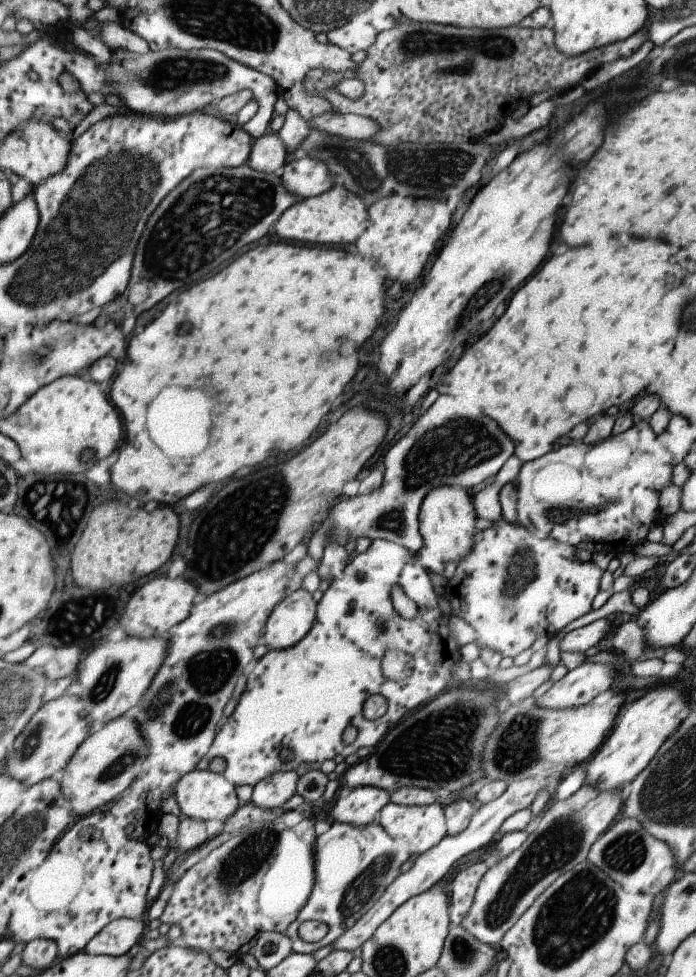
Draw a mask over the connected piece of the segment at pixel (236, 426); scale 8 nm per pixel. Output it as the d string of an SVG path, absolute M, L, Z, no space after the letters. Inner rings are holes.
M287 242L259 244L251 248L251 252L245 252L241 258L229 262L225 270L219 270L217 274L193 284L189 290L179 292L177 302L173 298L167 310L149 324L145 332L131 340L125 368L113 384L113 402L121 406L125 424L129 426L129 442L125 442L125 450L121 450L119 460L111 468L113 484L121 492L129 492L129 498L137 498L141 502L161 500L175 504L177 498L199 488L195 482L189 484L189 476L197 476L197 460L201 454L205 454L203 464L205 470L209 470L205 478L211 482L211 478L221 480L231 476L241 466L247 468L261 464L265 458L275 456L273 452L289 452L303 446L321 418L329 412L331 400L335 400L353 378L357 370L357 348L371 336L385 310L383 292L385 286L381 274L377 274L375 264L361 258L359 252ZM193 382L195 386L205 388L215 386L219 392L219 404L215 408L219 412L219 420L213 420L211 442L205 450L191 458L171 458L151 442L147 432L147 410L165 386L193 386Z

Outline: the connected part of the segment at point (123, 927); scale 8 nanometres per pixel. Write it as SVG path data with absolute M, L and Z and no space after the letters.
M123 917L108 924L86 946L90 955L121 956L127 954L137 942L140 942L148 922L142 918Z

